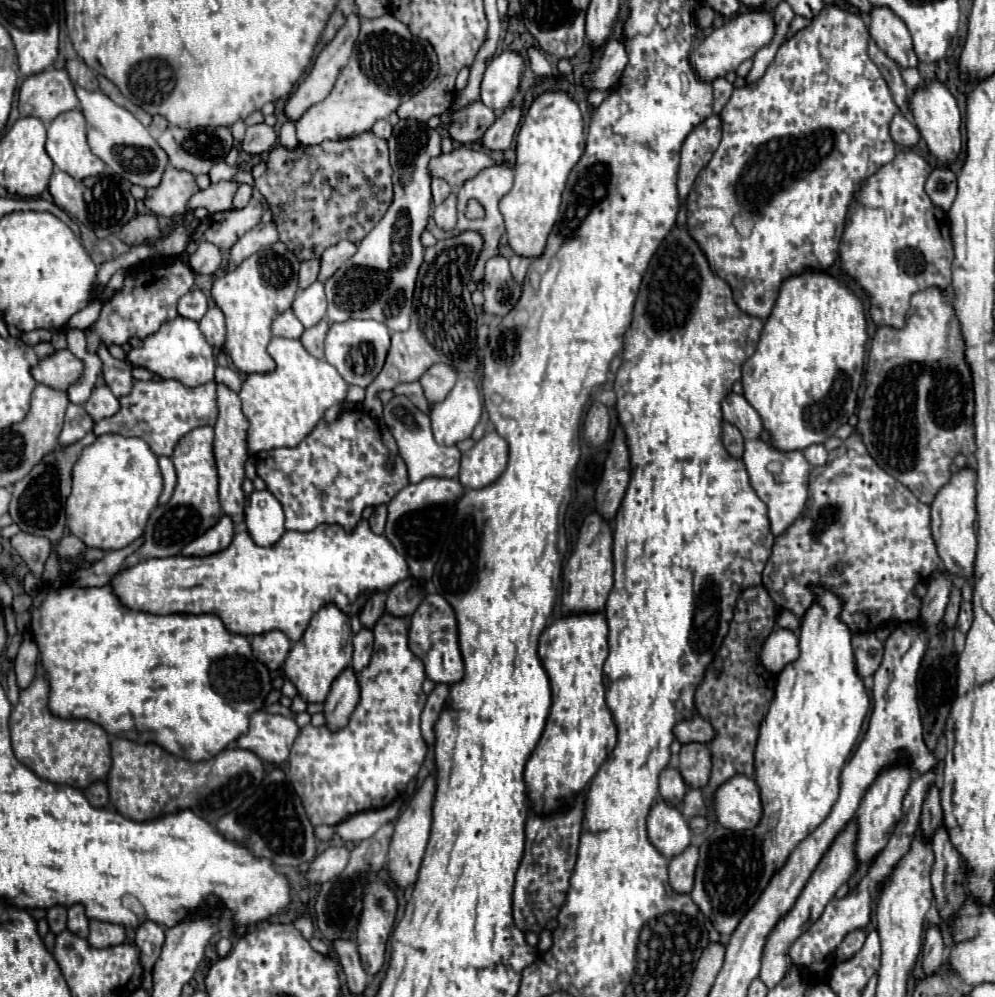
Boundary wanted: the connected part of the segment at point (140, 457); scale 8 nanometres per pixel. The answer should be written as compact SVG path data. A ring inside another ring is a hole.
M101 435L93 445L85 447L81 457L73 467L73 491L67 499L67 527L77 535L87 547L97 549L123 549L133 543L145 529L151 511L163 491L163 477L157 465L157 455L139 437L123 435Z

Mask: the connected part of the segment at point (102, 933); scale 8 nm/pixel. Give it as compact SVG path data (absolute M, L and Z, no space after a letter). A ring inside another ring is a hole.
M105 921L89 923L89 943L93 947L113 947L125 941L125 927Z

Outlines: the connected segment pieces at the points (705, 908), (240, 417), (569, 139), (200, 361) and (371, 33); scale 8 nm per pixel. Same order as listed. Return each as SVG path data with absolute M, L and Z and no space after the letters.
M817 587L815 593L817 601L811 605L811 609L801 621L801 657L789 663L779 673L775 699L759 727L759 739L755 749L755 781L759 789L765 789L765 793L761 793L763 817L757 827L745 831L715 827L699 845L699 863L695 871L695 887L691 891L691 899L711 921L711 925L725 937L735 931L745 913L757 903L771 877L785 865L791 851L829 815L833 803L839 797L841 769L851 757L853 745L861 733L861 725L869 711L869 697L865 693L861 677L855 671L851 633L839 619L841 599L821 587Z
M225 385L217 387L217 405L219 405L219 419L215 423L215 459L219 469L219 501L223 513L239 525L245 519L245 493L241 489L245 479L245 461L247 461L247 429L249 421L241 411L241 399L237 393L227 389Z
M565 91L541 93L523 117L515 151L517 163L513 167L513 189L499 201L499 211L505 219L511 249L517 255L539 257L545 249L547 235L557 221L569 171L585 151L583 115L577 103Z
M177 315L171 321L165 321L157 333L141 339L141 347L135 347L127 353L127 361L131 367L143 367L163 379L177 379L187 387L203 385L213 379L215 373L215 353L213 347L205 341L199 323Z
M391 13L377 19L361 19L355 55L345 65L327 99L309 107L295 121L301 145L317 145L325 139L339 141L371 131L373 123L387 119L403 101L417 95L439 75L437 55L429 41L415 37L409 27Z

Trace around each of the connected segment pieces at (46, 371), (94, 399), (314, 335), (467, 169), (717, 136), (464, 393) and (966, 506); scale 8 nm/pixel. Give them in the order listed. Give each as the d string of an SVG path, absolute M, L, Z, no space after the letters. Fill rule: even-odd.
M63 349L39 361L33 369L33 377L57 391L67 391L73 383L77 383L83 375L83 361L77 359L71 351Z
M107 385L95 387L89 401L85 403L85 411L89 415L93 415L93 421L101 421L105 417L111 417L117 413L119 409L119 399L111 393L111 389Z
M321 319L317 325L305 329L305 333L301 335L301 343L305 345L305 349L315 355L315 357L323 357L323 343L325 343L325 335L329 331L329 321Z
M467 145L453 149L451 153L441 153L431 159L431 177L445 179L451 187L461 187L465 181L473 179L481 169L495 165L491 155L485 151L473 151Z
M717 115L707 117L685 139L683 149L681 149L679 183L677 183L681 205L685 203L689 191L691 191L691 185L693 185L695 177L699 175L699 171L711 161L719 141L721 141L721 119Z
M461 377L449 395L431 407L433 435L439 445L455 445L469 439L481 419L483 401L473 379Z
M971 467L961 469L957 475L951 477L951 483L947 483L935 497L935 501L931 503L931 531L937 543L937 551L939 557L945 565L945 571L953 577L963 577L963 579L971 579L973 577L973 563L975 563L975 549L977 549L977 535L973 529L975 523L975 471Z

